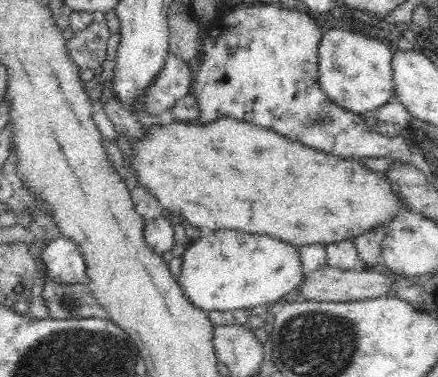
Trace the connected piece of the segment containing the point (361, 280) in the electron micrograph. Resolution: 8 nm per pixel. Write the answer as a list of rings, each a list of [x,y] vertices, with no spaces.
[[[329,264],[322,265],[320,269],[309,273],[301,283],[301,295],[309,301],[347,302],[373,299],[375,297],[393,296],[393,283],[389,275],[367,271],[366,267],[355,270],[343,270],[330,267]]]

